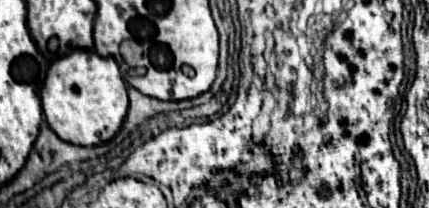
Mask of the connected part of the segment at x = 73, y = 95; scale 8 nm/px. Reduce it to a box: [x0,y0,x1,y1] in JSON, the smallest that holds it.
[41,50,129,146]

